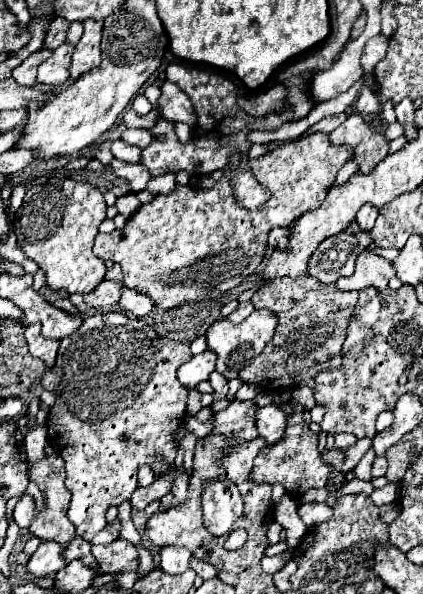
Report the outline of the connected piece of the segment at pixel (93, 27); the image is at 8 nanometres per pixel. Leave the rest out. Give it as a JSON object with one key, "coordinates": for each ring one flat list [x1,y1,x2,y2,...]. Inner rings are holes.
{"coordinates":[[82,21,84,35,74,47,70,77,78,79,82,73,98,67,100,61,100,39,102,39,102,21]]}

